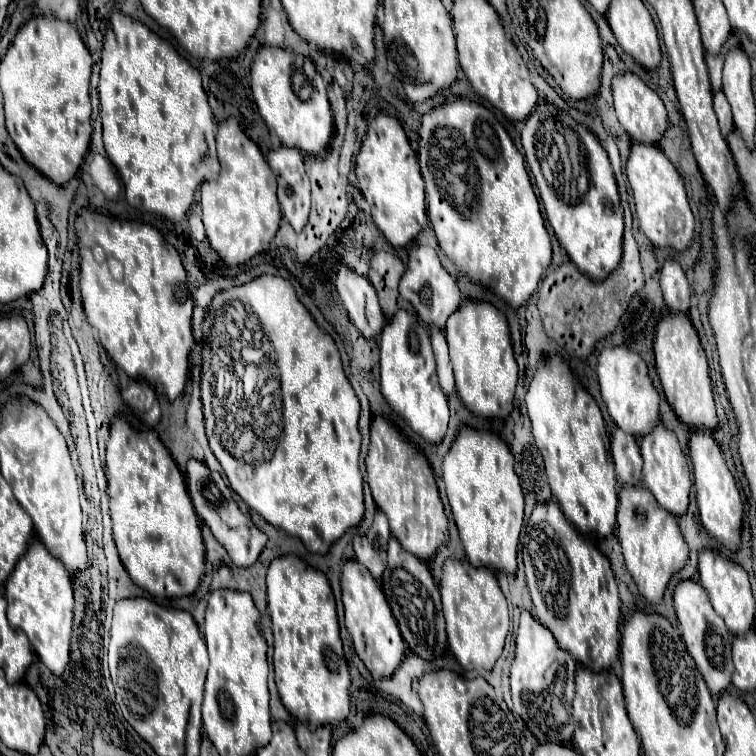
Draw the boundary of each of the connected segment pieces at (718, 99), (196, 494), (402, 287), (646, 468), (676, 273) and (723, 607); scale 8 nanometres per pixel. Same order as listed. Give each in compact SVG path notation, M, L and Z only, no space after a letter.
M717 91L715 97L713 97L713 103L715 103L715 113L717 113L717 119L719 119L721 133L727 137L727 133L733 129L733 113L731 113L731 107L729 107L725 93Z
M191 459L187 463L185 479L187 479L189 497L193 501L193 507L195 507L195 513L199 515L199 519L211 529L213 537L227 549L227 553L229 553L229 557L233 559L235 565L239 565L239 567L251 567L259 559L259 555L261 555L261 551L265 547L265 541L267 541L265 533L261 533L251 523L251 519L247 519L239 511L237 503L231 497L231 489L225 485L223 477L217 471L211 471L203 461Z
M413 243L411 245L411 251L409 251L409 263L407 263L407 269L401 277L401 283L399 283L399 293L403 295L403 299L411 301L413 307L417 309L417 315L421 317L421 321L425 325L431 325L435 323L437 327L445 327L445 321L447 317L457 311L459 303L461 303L461 291L459 291L459 285L457 281L443 269L439 257L437 257L437 251L429 245L417 245Z
M659 423L649 435L641 439L641 455L643 455L643 485L655 495L657 503L661 503L661 507L665 507L669 513L677 517L685 515L689 505L691 473L675 433Z
M667 259L661 267L661 291L665 297L665 305L671 311L683 311L689 309L689 297L691 289L685 277L685 271L675 259Z
M703 549L699 553L699 583L705 587L709 593L709 599L715 607L715 611L725 619L725 625L733 635L743 635L745 631L753 629L753 615L755 615L755 597L751 591L749 575L747 571L739 565L733 563L719 553L711 549Z

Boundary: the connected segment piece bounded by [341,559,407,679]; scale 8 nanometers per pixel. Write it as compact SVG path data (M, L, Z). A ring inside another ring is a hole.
M349 559L341 573L341 587L343 587L343 607L345 607L345 627L353 639L355 653L361 657L365 667L371 671L375 679L393 675L399 663L405 657L405 641L393 617L393 611L375 581L375 577L361 565L357 559Z

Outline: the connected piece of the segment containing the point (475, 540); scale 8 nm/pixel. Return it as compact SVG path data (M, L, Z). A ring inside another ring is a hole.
M461 427L443 461L443 479L469 563L515 573L525 501L509 445L493 431Z

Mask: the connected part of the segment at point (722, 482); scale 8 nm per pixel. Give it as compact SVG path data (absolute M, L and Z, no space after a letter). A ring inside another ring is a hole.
M693 429L689 437L689 455L693 461L693 473L695 473L695 493L697 493L697 509L703 517L703 527L717 537L725 547L739 549L741 543L741 519L743 519L743 501L739 495L739 489L735 485L735 479L731 471L725 465L723 453L713 437L711 431Z

